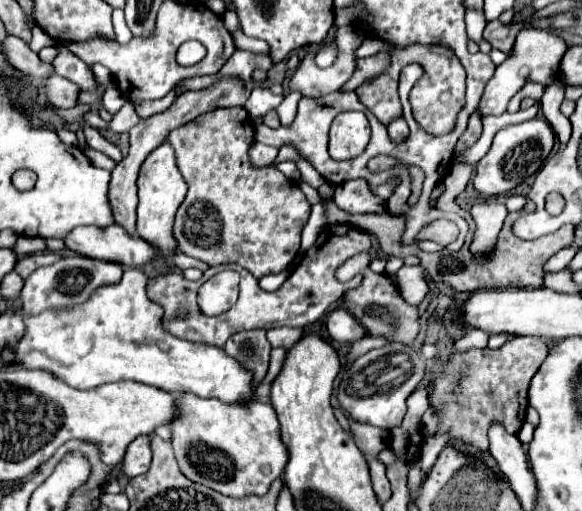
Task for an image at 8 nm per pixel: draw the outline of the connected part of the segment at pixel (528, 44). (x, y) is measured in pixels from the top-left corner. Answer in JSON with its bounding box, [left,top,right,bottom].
[478,30,566,116]

